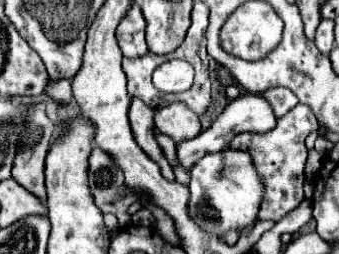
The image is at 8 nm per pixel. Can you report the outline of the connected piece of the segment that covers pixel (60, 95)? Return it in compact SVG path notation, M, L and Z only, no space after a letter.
M50 79L44 93L52 101L56 101L60 107L66 107L72 101L72 81L70 79Z

